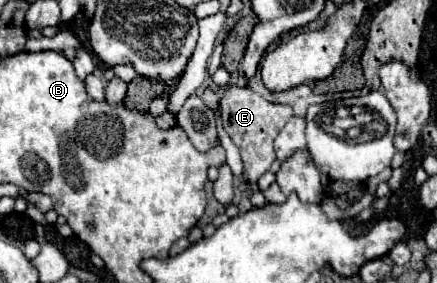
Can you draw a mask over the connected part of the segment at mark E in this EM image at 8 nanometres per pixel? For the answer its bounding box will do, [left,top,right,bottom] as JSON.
[222,87,292,183]

